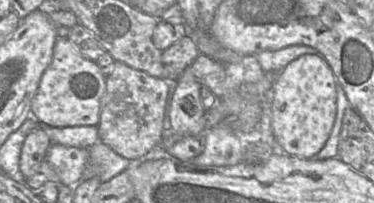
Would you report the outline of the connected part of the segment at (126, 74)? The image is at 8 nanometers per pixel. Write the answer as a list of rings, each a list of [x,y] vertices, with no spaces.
[[[115,61],[106,77],[100,117],[99,140],[128,160],[138,160],[157,148],[164,136],[164,111],[169,91],[166,80]]]

